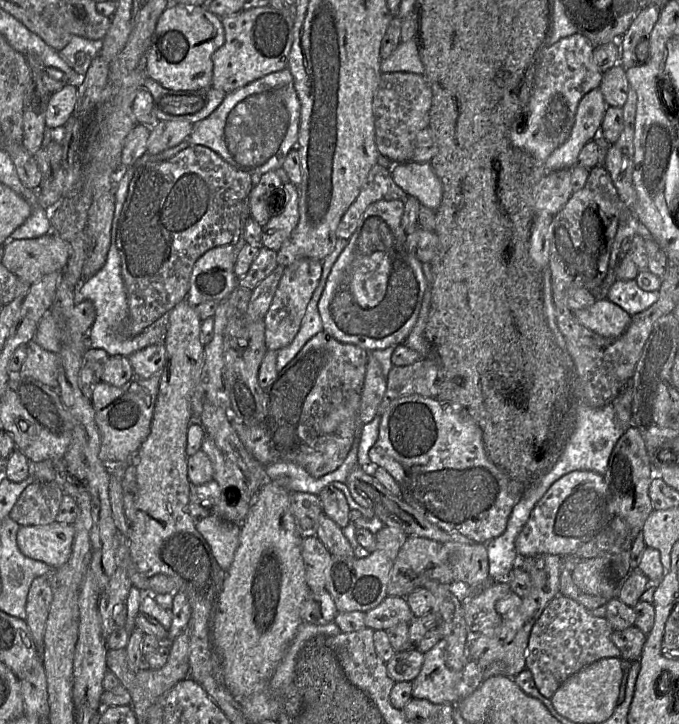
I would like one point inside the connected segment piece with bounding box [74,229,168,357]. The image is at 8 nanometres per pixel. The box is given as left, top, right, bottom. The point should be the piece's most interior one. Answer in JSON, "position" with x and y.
{"position":[106,290]}

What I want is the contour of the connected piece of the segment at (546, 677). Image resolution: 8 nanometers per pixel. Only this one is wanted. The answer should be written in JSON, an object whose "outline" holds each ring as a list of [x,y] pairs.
{"outline":[[[562,595],[551,600],[531,629],[525,656],[525,668],[531,672],[539,692],[551,698],[567,678],[586,666],[604,658],[620,658],[620,651],[610,638],[612,631],[606,618],[591,615],[590,611],[576,601]]]}

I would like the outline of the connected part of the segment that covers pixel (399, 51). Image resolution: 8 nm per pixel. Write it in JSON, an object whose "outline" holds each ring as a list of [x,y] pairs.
{"outline":[[[413,38],[400,42],[386,59],[381,59],[380,71],[381,73],[410,72],[423,75],[424,66],[416,40]]]}

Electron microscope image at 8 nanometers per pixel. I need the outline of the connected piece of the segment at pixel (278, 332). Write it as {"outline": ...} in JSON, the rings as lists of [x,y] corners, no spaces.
{"outline":[[[301,258],[284,269],[283,275],[263,320],[265,323],[265,342],[268,350],[281,350],[289,345],[297,335],[309,301],[315,291],[322,273],[322,261]]]}

